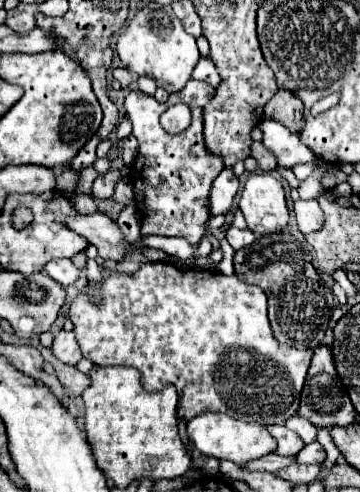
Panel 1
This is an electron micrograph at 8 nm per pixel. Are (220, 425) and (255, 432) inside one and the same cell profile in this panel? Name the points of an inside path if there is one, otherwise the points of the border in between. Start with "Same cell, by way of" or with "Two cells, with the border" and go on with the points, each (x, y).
Same cell, by way of (238, 436)

